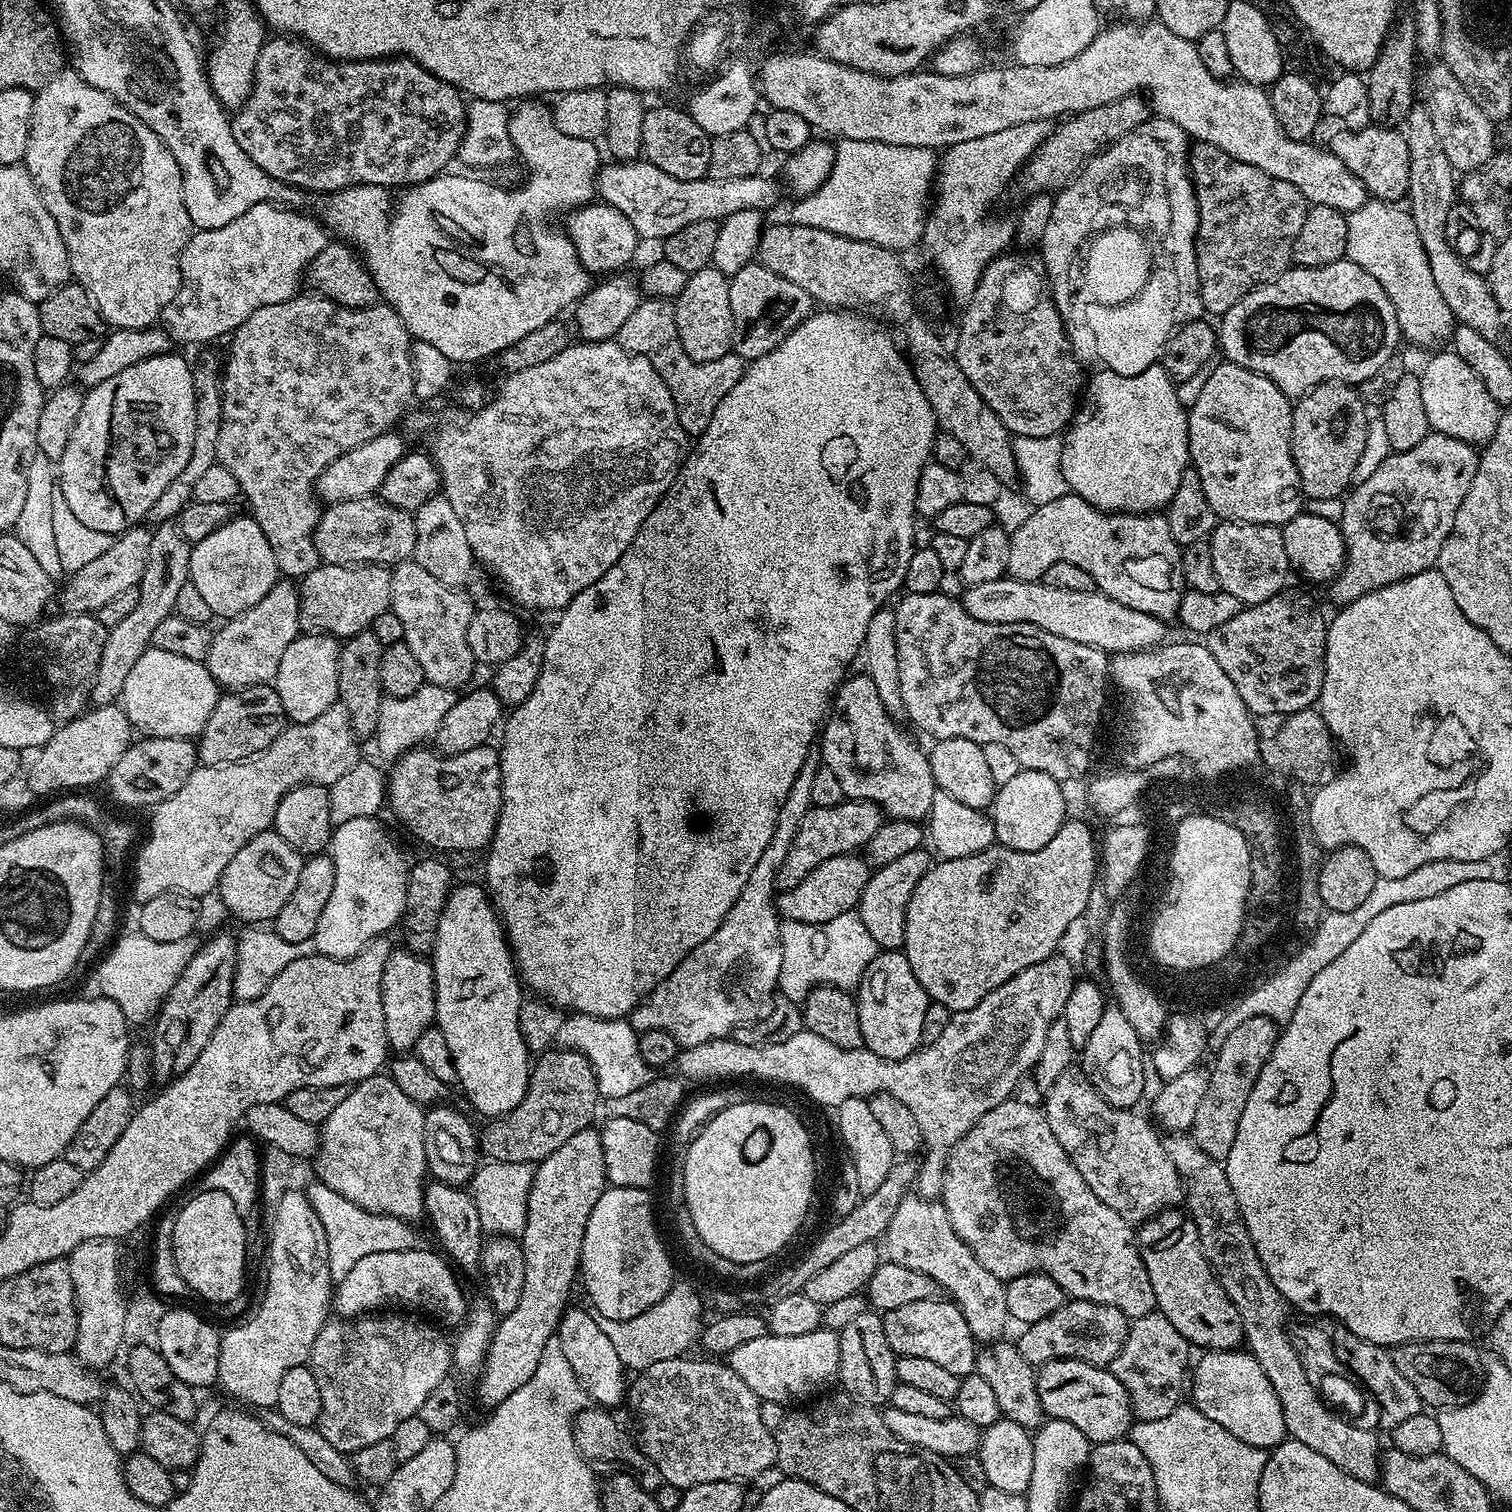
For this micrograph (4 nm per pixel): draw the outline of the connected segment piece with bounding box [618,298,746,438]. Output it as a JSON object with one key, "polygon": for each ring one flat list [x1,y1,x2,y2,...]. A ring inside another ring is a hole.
{"polygon":[[659,298,641,299,638,310,630,314,630,319,622,325,618,343,628,352,638,354,658,370,662,382,670,390,670,398,674,398,674,406,678,414,678,422,689,437,695,438,710,426,710,418,714,418,714,410,718,410,718,402,730,394,734,382,742,378,746,364,735,352,730,351,714,362,694,362,686,350,682,350,682,342,678,338,676,325,676,305,672,300]]}

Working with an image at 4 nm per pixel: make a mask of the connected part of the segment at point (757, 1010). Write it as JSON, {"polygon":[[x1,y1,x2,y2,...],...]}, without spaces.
{"polygon":[[819,751,809,752,786,802,782,802,782,810,778,810,774,834,770,834,766,850,762,850,754,870,750,870,750,878,746,878,746,886,742,886,722,926,718,926,706,942,690,950,674,971,630,1013,630,1023,637,1033,655,1028,666,1030,681,1049,693,1048,708,1040,731,1037,735,1028,740,1030,763,1020,772,1009,782,970,782,921,776,910,776,875,782,870,782,862,786,862,786,854,790,854,790,846,794,846,794,838,798,838,802,818,814,807,810,785,821,766]]}

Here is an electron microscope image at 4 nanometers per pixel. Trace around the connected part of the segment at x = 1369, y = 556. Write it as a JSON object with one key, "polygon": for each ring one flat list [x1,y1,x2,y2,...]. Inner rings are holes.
{"polygon":[[1429,431,1418,446,1410,450,1392,452,1366,481,1355,485,1343,497,1344,509,1339,522,1347,552,1341,570,1327,585,1328,596,1343,606,1370,594,1379,588,1390,586,1414,574,1435,569,1443,543,1454,526,1455,514,1474,482,1481,453,1467,439,1450,438,1441,432]]}

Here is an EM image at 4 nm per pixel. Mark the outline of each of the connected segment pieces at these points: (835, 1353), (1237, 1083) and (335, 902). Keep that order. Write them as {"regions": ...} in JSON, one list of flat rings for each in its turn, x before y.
{"regions":[[[815,1328,810,1334,797,1334,794,1338,782,1338,771,1334,762,1338,754,1338,754,1342,742,1342,738,1350,729,1352,726,1362,754,1390,754,1394,761,1402,769,1404,782,1404,785,1406,796,1406,801,1402,811,1401,823,1388,837,1383,840,1374,840,1337,837,1333,825,1328]],[[1259,1016,1246,1018,1246,1022,1219,1041,1216,1061,1208,1072,1206,1094,1194,1113,1190,1129,1193,1142,1210,1154,1210,1158,1222,1162,1230,1154,1230,1146,1234,1146,1234,1137,1238,1134,1238,1122,1242,1122,1242,1110,1246,1110,1246,1098,1250,1098,1250,1090,1254,1090,1254,1082,1258,1082,1258,1074,1262,1074,1262,1066,1270,1058,1280,1033,1273,1020]],[[376,816,354,818,350,822,335,825,330,841,330,855,336,867,334,891,322,909,322,918,318,918,318,930,311,940,316,944,319,955,345,960,358,954,358,950,362,950,371,940,388,934,395,924,397,927,403,921,410,860,404,857,403,850,392,841,391,834]]]}

